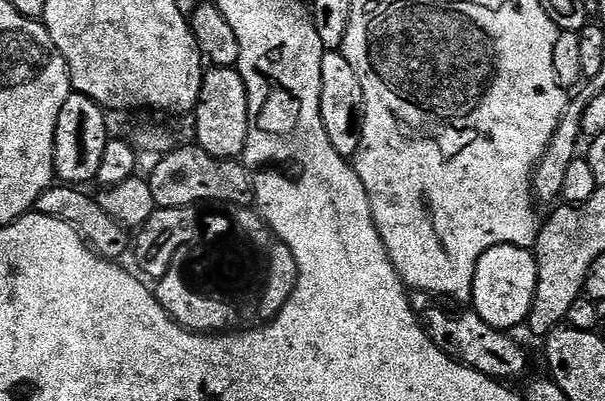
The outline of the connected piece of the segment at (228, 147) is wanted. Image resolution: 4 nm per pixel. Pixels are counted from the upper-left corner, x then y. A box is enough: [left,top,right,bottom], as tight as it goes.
[193,66,248,159]

